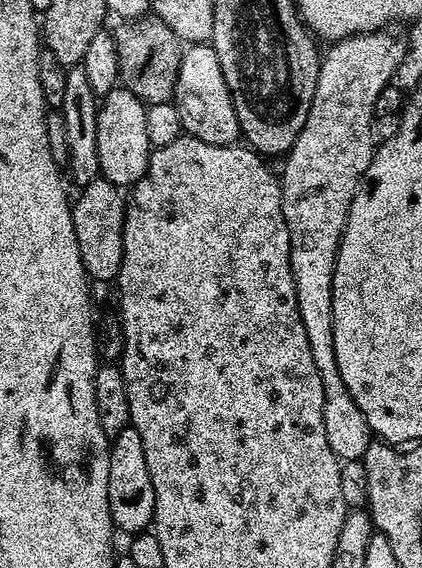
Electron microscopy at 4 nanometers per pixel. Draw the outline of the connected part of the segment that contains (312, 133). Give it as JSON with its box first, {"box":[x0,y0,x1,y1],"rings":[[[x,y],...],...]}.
{"box":[279,34,402,463],"rings":[[[354,34],[348,38],[340,38],[339,41],[330,43],[326,47],[325,53],[322,55],[319,64],[319,75],[317,76],[317,84],[313,92],[313,100],[311,107],[307,113],[303,127],[301,128],[297,140],[291,145],[291,149],[287,151],[283,162],[283,174],[281,173],[281,185],[279,187],[279,199],[283,205],[283,225],[287,227],[287,255],[289,256],[289,264],[291,265],[291,280],[295,285],[295,306],[299,310],[301,316],[301,324],[305,328],[305,336],[309,342],[313,364],[315,365],[320,384],[322,386],[322,410],[323,410],[323,427],[325,428],[325,440],[328,448],[335,453],[335,457],[342,460],[344,463],[362,459],[364,451],[373,440],[373,435],[367,429],[367,421],[362,412],[357,408],[355,402],[349,396],[345,388],[341,376],[337,372],[337,362],[335,353],[333,352],[333,326],[331,324],[331,277],[335,271],[335,253],[339,251],[339,240],[343,237],[343,226],[347,223],[347,207],[351,204],[351,198],[355,195],[359,188],[360,181],[363,176],[363,171],[367,169],[371,162],[373,153],[373,142],[371,146],[371,118],[373,119],[373,111],[375,109],[375,101],[381,91],[388,85],[383,81],[387,78],[387,74],[391,72],[391,67],[398,62],[399,55],[402,53],[402,46],[395,42],[395,39],[387,38],[386,35],[375,35],[370,37],[367,34]]]}

